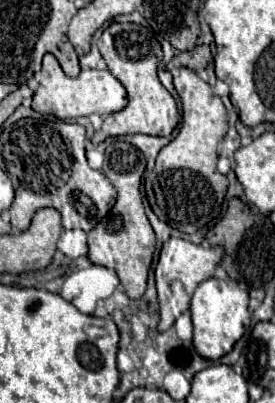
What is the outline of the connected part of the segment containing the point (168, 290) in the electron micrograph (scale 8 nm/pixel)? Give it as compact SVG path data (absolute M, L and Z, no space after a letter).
M170 239L162 245L160 251L160 259L154 271L156 277L156 289L158 289L158 303L160 303L160 323L158 323L158 331L166 331L174 325L174 321L188 311L190 307L190 297L194 293L194 289L198 287L198 283L210 279L214 275L216 265L222 259L224 249L222 247L208 247L204 249L202 245L194 245L190 241L184 239Z

